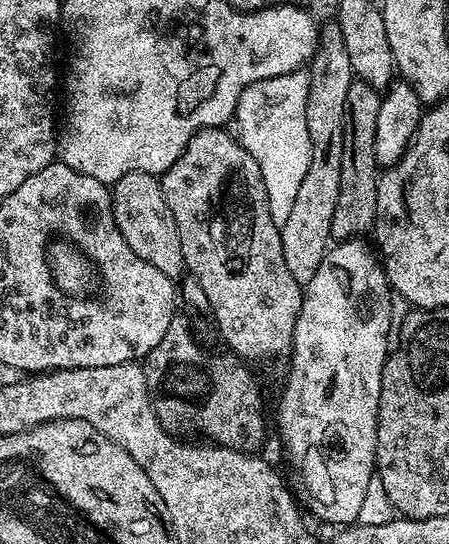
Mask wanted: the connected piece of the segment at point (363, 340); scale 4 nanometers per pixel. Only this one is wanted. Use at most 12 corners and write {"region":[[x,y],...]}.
{"region":[[357,237],[303,288],[280,435],[299,502],[357,522],[388,274]]}

